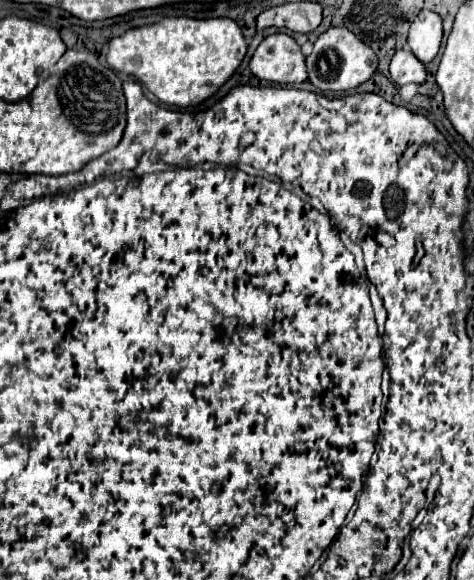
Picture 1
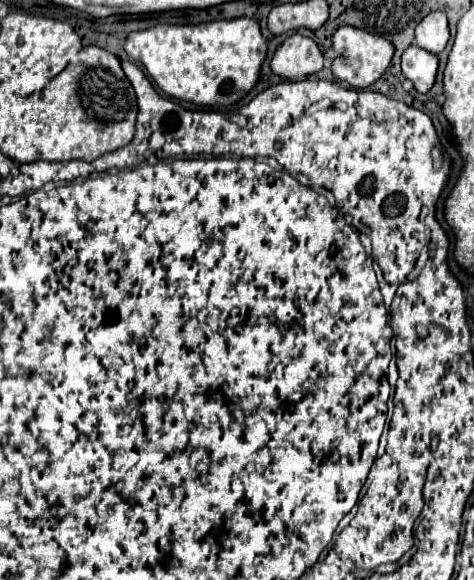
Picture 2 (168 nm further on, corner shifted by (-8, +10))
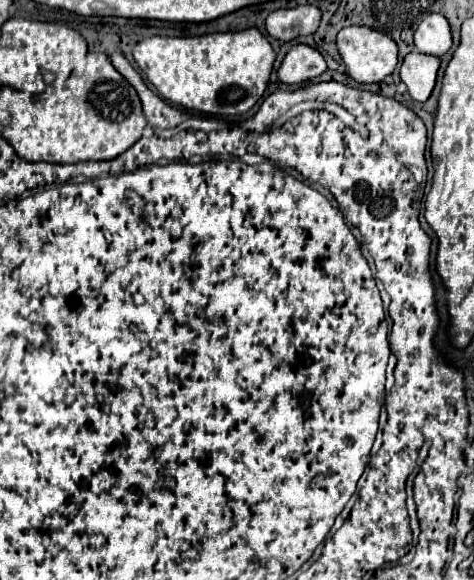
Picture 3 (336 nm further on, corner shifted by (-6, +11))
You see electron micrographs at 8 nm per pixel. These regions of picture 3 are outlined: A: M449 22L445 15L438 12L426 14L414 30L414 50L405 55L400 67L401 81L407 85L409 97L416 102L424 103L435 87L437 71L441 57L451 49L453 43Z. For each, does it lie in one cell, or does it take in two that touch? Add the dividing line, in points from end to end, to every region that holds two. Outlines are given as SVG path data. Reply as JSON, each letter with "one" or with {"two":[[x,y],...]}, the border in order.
{"A":{"two":[[414,50],[433,54],[440,58]]}}

